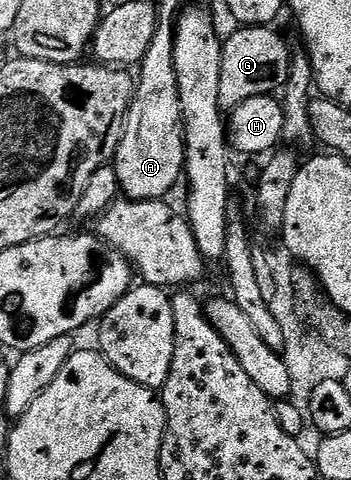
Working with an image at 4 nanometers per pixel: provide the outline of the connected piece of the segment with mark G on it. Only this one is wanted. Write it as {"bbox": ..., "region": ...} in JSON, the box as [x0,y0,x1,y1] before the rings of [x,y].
{"bbox":[219,26,293,109],"region":[[[241,26],[224,37],[223,70],[219,74],[219,102],[222,109],[238,108],[247,98],[267,96],[284,89],[293,65],[293,52],[289,44],[269,26]]]}

